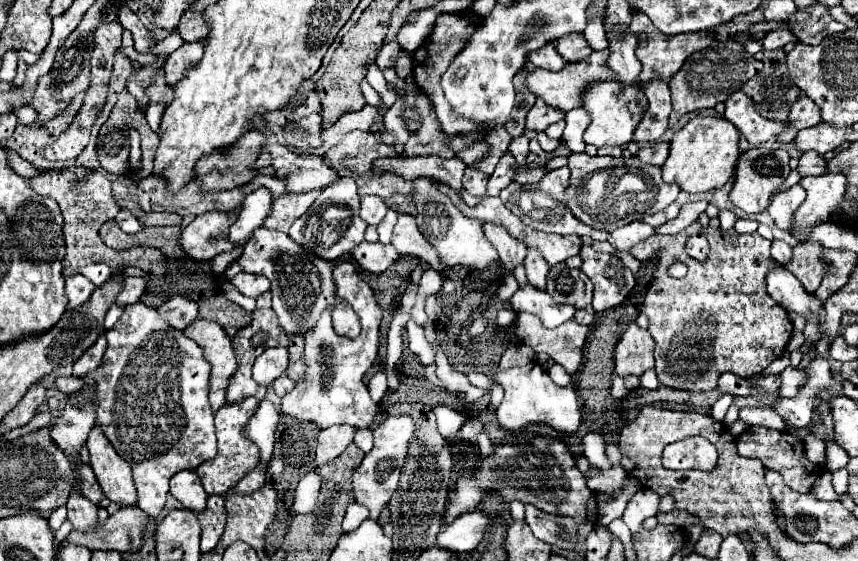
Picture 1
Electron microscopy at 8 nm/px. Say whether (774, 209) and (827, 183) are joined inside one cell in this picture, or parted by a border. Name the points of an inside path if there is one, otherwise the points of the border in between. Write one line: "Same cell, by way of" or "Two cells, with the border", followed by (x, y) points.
Two cells, with the border (788, 231), (792, 227), (797, 209), (806, 199), (806, 191), (800, 184)

